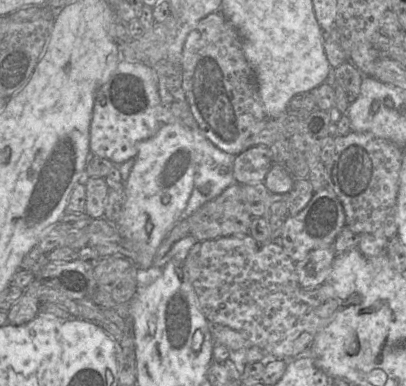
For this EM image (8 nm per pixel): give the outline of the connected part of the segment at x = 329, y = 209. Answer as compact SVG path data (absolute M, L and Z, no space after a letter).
M324 188L314 192L309 203L298 214L285 218L279 244L296 263L315 249L333 246L345 225L345 213L341 202L332 190Z

